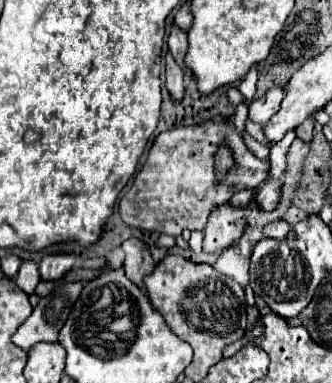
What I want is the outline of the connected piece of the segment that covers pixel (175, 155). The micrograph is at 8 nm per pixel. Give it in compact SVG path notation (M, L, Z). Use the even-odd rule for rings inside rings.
M205 122L201 126L183 126L173 128L167 132L161 132L147 156L147 162L139 170L139 174L133 180L133 186L129 192L119 200L119 214L125 224L141 228L141 230L155 230L159 234L171 234L179 236L185 228L189 230L203 230L209 212L215 204L223 202L223 196L213 186L215 172L211 158L221 144L223 136L229 138L229 146L233 148L237 166L227 174L227 200L233 194L233 190L245 190L255 188L267 178L269 164L257 160L251 150L243 144L243 140L237 136L233 124L229 122ZM151 198L159 200L159 210L151 210L147 202Z

